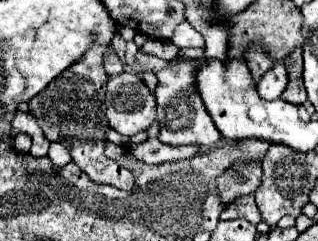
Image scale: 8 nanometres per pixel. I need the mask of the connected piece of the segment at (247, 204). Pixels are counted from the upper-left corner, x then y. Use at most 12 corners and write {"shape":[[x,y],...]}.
{"shape":[[254,194],[238,198],[220,214],[220,220],[246,218],[260,222]]}

